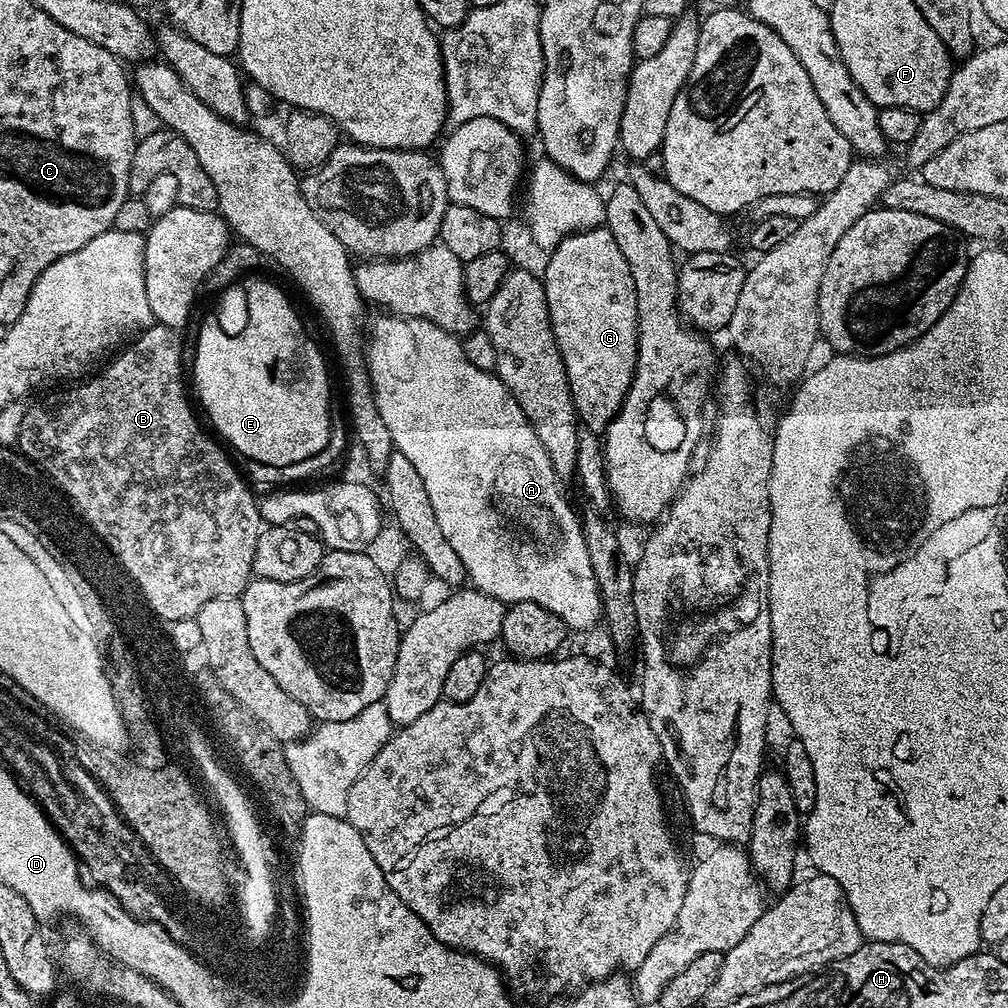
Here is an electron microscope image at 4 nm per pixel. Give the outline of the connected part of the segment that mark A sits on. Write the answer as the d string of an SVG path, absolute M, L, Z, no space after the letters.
M380 314L372 324L372 329L366 332L366 367L368 381L372 383L372 397L376 400L378 414L382 414L382 422L386 422L386 430L390 430L390 438L395 451L406 454L407 460L414 465L414 470L422 474L422 486L426 486L426 498L430 498L430 506L434 510L434 518L438 518L438 526L442 530L442 538L450 542L454 554L462 558L464 575L470 581L471 587L480 592L490 594L503 600L505 605L518 602L538 602L538 606L546 606L558 618L562 618L565 629L584 632L587 628L599 625L602 620L600 606L600 591L594 578L594 566L590 566L590 550L586 550L586 538L582 527L581 517L576 516L574 509L564 498L561 481L556 479L554 466L550 466L550 457L546 454L542 442L538 442L538 434L526 422L526 414L522 414L522 406L514 402L510 390L500 380L500 377L478 370L467 360L464 345L451 332L434 326L434 322L409 316L393 316Z

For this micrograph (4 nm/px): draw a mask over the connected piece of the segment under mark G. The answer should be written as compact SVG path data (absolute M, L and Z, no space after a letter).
M606 226L599 228L588 228L584 232L575 232L573 236L568 236L557 248L551 249L548 265L542 271L544 282L544 293L548 303L548 313L550 322L554 330L554 338L558 342L558 350L564 359L566 366L566 378L570 382L570 394L576 407L576 415L579 423L588 427L597 434L603 433L605 428L610 426L610 422L618 414L622 402L632 385L632 375L636 372L636 323L638 322L638 306L636 305L636 291L634 290L634 274L630 274L630 266L626 266L626 257L622 255L622 250L618 250L618 242L614 242L614 234Z

